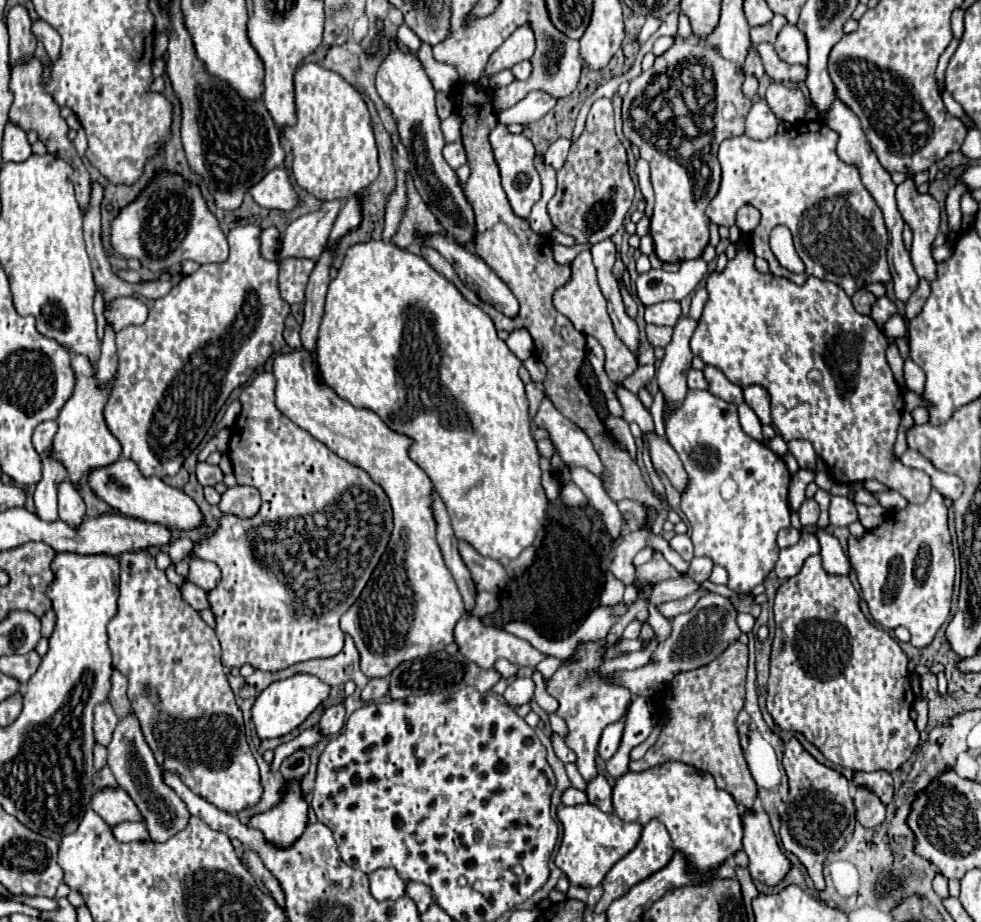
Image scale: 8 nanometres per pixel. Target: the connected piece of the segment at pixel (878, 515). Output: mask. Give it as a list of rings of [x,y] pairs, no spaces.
[[[876,504],[876,506],[858,506],[858,520],[868,530],[876,528],[884,520],[884,516],[886,516],[886,510],[880,504]]]

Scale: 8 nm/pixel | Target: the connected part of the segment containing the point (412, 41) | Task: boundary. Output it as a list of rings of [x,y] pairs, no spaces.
[[[406,24],[398,26],[398,40],[404,42],[404,44],[406,44],[410,50],[414,50],[414,52],[420,50],[420,38],[418,38]]]

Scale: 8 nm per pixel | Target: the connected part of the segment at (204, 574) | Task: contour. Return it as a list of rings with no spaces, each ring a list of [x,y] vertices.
[[[190,558],[190,572],[188,572],[186,578],[188,578],[188,582],[192,582],[192,584],[200,586],[202,590],[210,592],[220,582],[220,568],[214,562]]]

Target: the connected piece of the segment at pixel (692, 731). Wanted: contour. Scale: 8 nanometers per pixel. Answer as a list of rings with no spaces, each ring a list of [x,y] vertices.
[[[734,642],[724,652],[724,656],[716,660],[716,666],[704,666],[696,670],[698,674],[688,672],[684,676],[676,676],[666,688],[662,700],[664,712],[668,712],[670,718],[658,742],[646,752],[642,760],[630,762],[630,770],[642,772],[670,760],[680,760],[710,772],[718,788],[724,788],[734,796],[734,800],[738,800],[746,808],[752,808],[752,802],[756,798],[756,782],[744,760],[734,724],[745,702],[747,667],[747,645]]]

